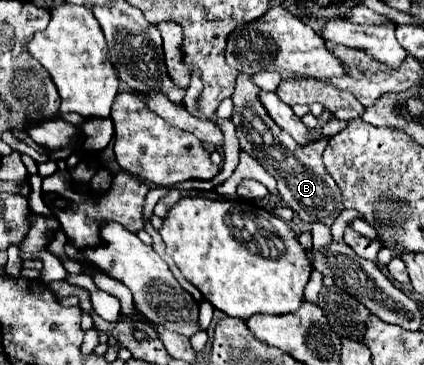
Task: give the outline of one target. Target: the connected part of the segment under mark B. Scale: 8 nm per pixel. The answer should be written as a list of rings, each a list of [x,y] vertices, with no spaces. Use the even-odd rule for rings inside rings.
[[[249,75],[237,77],[237,87],[233,93],[235,111],[231,115],[231,121],[237,127],[237,137],[241,141],[241,149],[251,153],[275,179],[277,189],[287,207],[291,207],[303,221],[319,221],[325,225],[333,225],[333,221],[343,211],[341,203],[341,189],[333,181],[333,177],[325,171],[325,165],[321,161],[323,149],[327,143],[315,141],[309,145],[299,145],[289,133],[283,133],[279,125],[267,117],[267,111],[263,105],[259,105],[259,87],[251,81]]]

